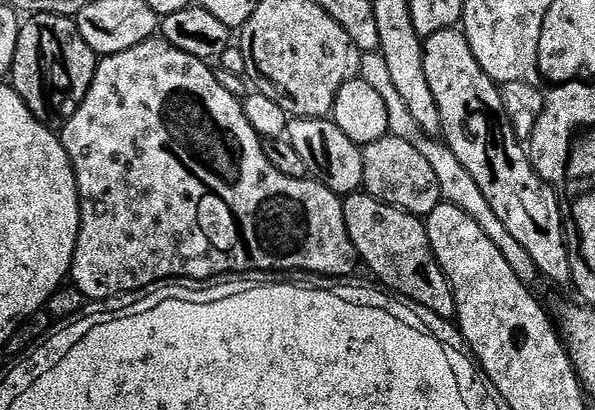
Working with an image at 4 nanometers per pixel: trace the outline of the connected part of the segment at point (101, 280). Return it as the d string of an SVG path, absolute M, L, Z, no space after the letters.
M152 37L133 49L102 56L95 64L95 76L87 96L77 110L66 116L67 124L61 130L61 138L75 170L81 205L81 225L69 279L83 294L84 300L115 301L118 295L143 293L159 284L209 281L221 275L244 276L249 271L308 271L315 275L311 277L339 279L354 267L360 266L359 255L346 229L343 199L316 179L290 179L278 172L266 159L264 140L246 120L242 102L238 98L235 100L234 93L223 87L222 81L207 67L210 66L204 60L183 53L164 38Z

